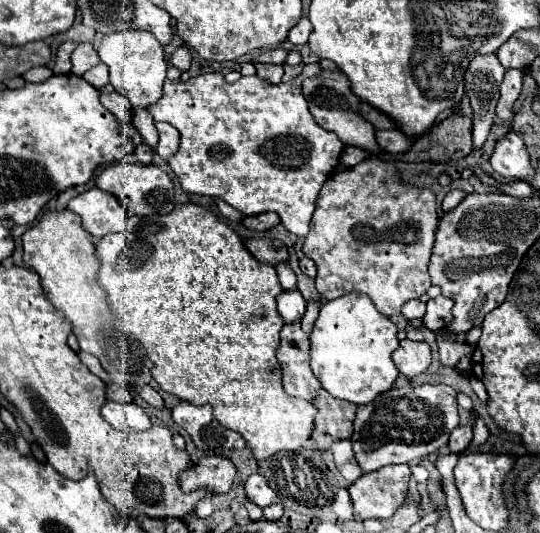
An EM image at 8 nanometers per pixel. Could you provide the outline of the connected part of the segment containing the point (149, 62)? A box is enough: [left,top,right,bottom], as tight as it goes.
[97,29,167,109]

